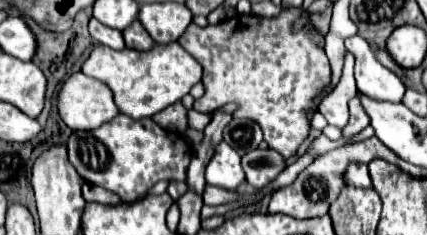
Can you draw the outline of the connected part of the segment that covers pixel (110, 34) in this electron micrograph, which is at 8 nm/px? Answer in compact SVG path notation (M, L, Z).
M95 18L89 20L89 32L91 32L93 40L99 42L99 44L105 44L109 48L125 48L122 32L101 24Z

